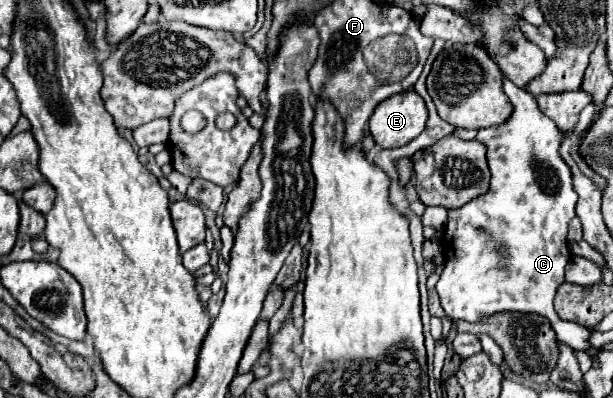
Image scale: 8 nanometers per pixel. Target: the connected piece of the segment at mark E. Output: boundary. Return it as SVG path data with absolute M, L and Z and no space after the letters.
M408 90L380 102L368 120L368 128L380 148L398 148L420 136L426 120L428 110L422 96Z

